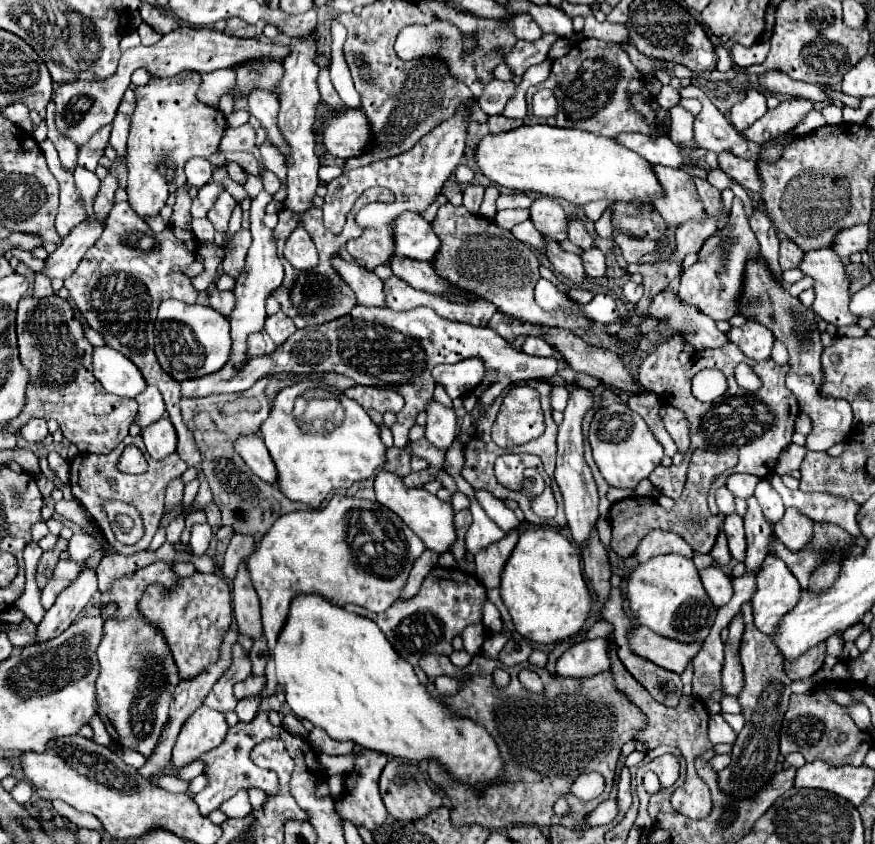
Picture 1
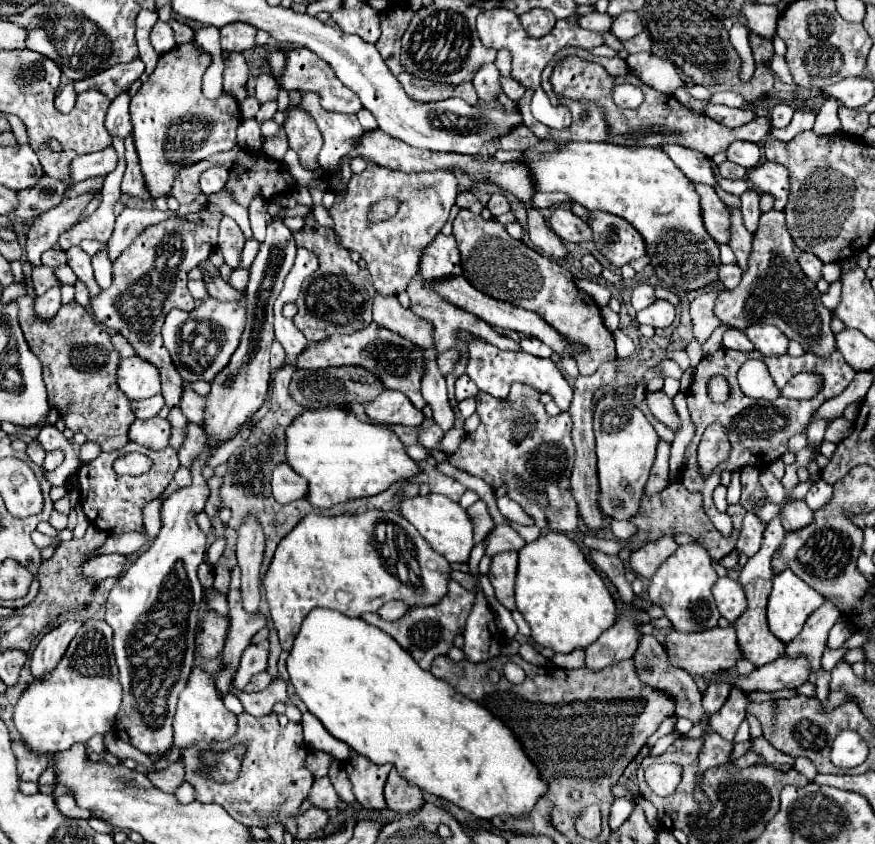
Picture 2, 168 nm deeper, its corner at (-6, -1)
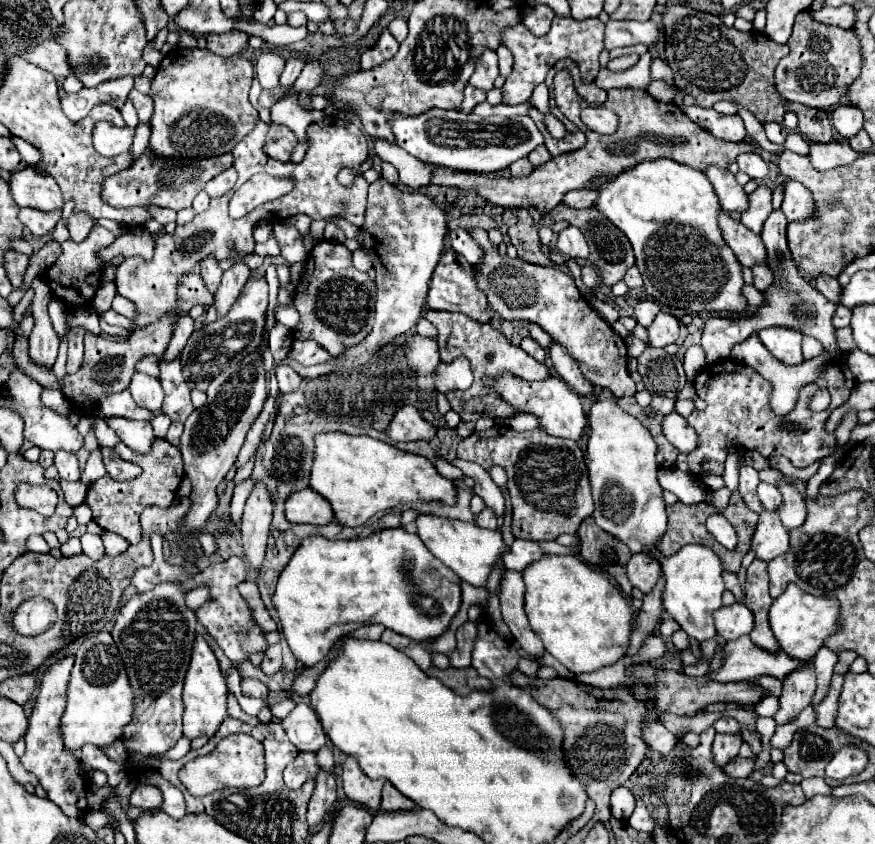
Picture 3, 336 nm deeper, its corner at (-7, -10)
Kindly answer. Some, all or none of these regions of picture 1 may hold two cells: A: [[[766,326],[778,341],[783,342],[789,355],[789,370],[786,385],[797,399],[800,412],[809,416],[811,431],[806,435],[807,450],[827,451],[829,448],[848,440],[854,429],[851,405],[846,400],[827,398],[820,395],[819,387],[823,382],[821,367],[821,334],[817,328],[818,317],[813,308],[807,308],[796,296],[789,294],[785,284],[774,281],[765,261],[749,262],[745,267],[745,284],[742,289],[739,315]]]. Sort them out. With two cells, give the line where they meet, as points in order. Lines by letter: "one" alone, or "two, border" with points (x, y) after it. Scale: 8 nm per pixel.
A: one

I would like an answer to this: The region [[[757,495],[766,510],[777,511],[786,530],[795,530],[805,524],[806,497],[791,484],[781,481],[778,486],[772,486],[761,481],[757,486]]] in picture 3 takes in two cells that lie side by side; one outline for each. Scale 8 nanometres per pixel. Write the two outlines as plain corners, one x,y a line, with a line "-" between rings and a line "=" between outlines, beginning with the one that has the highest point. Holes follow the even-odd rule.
761,481
757,486
757,495
766,510
778,511
780,509
783,497
777,486
=
781,481
777,488
783,497
777,515
786,530
795,530
805,524
807,518
806,497
786,481

